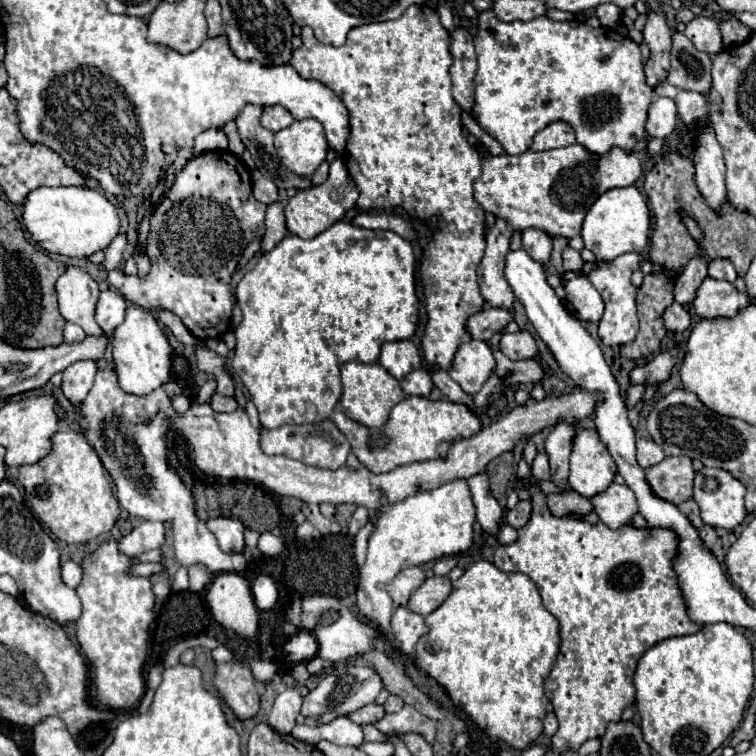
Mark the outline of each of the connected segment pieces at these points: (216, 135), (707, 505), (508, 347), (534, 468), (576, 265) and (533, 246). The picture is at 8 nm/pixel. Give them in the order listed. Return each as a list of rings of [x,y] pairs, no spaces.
[[[221,128],[205,130],[195,138],[193,154],[199,156],[203,152],[213,152],[213,150],[227,150],[227,134]]]
[[[703,468],[697,472],[695,476],[695,486],[693,486],[693,500],[699,504],[701,508],[701,518],[705,524],[713,526],[713,528],[735,528],[737,524],[743,522],[743,518],[747,516],[743,498],[745,498],[745,486],[733,478],[727,470],[723,468]]]
[[[529,332],[505,334],[501,338],[501,352],[509,360],[527,360],[527,358],[535,358],[537,344],[535,344],[535,338]]]
[[[545,452],[537,454],[533,464],[531,464],[531,476],[537,480],[551,480],[549,476],[549,458],[545,456]]]
[[[567,246],[565,252],[563,252],[563,266],[565,266],[565,270],[569,270],[569,272],[579,272],[581,266],[583,266],[581,254],[579,254],[577,250],[573,250],[571,246]]]
[[[529,228],[521,234],[523,238],[523,250],[539,264],[547,264],[551,258],[551,250],[553,250],[553,240],[549,236],[545,236],[545,232]]]

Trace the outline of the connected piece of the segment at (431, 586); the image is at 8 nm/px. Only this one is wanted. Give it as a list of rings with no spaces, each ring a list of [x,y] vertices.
[[[431,576],[411,596],[407,608],[421,616],[427,616],[435,608],[439,608],[449,594],[451,594],[451,580],[447,576]]]

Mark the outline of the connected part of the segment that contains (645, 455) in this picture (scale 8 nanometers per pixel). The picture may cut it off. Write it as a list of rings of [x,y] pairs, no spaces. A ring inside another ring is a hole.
[[[637,440],[637,462],[641,468],[651,468],[665,458],[663,450],[653,440]]]

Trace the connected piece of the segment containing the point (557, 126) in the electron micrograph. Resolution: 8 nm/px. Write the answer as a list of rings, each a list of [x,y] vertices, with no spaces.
[[[551,122],[549,126],[545,126],[541,132],[535,134],[531,150],[553,150],[553,148],[561,148],[561,146],[569,146],[575,144],[575,132],[567,122]]]

